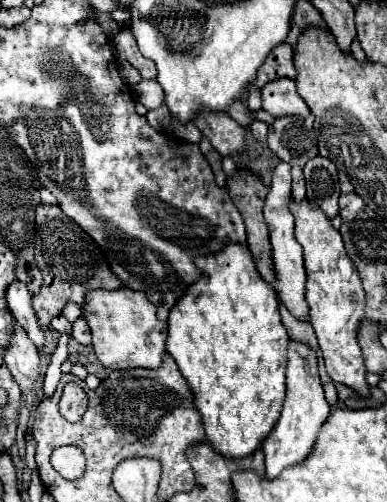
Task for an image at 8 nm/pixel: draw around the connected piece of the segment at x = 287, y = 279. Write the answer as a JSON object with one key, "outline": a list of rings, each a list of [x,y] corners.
{"outline":[[[278,163],[274,177],[272,177],[270,193],[268,193],[266,205],[264,205],[264,219],[266,219],[268,233],[270,233],[272,263],[274,263],[274,273],[276,273],[274,289],[278,293],[278,299],[298,321],[308,321],[308,303],[304,299],[306,273],[304,273],[304,263],[302,263],[302,249],[294,237],[294,217],[288,211],[288,201],[290,201],[290,165]]]}

